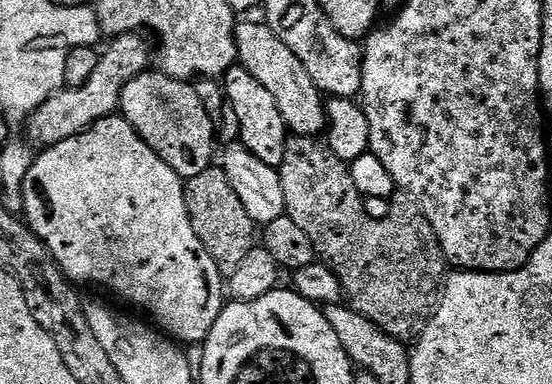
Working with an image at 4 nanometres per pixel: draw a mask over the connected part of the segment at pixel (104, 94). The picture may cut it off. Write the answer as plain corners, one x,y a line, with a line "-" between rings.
131,33
129,35
119,35
109,40
110,44
98,57
96,69
92,72
92,77
79,87
65,86
57,91
40,109
36,109
28,120
30,127
31,144
39,143
39,148
45,149
54,143
64,141
68,137
78,135
81,131
86,131
93,123
115,114
122,103
124,85
132,81
147,70
152,63
152,43
146,40
147,36
142,33

